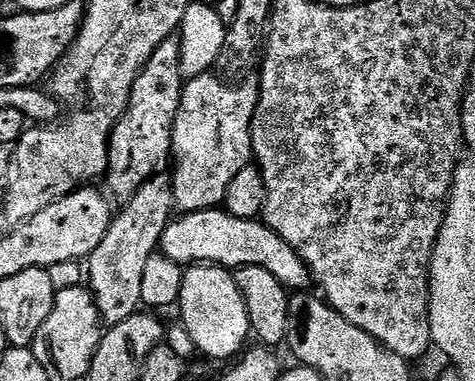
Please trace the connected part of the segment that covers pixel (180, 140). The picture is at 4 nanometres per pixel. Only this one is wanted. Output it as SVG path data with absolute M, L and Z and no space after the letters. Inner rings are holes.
M207 74L186 80L182 86L180 110L174 119L174 146L172 149L174 208L182 214L203 212L209 208L225 205L228 186L232 186L232 178L236 178L236 174L240 174L240 170L251 167L254 160L250 127L258 105L258 84L246 79L241 82L222 80L217 80L214 74Z

